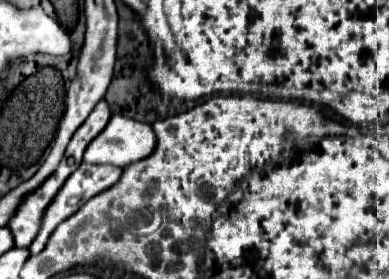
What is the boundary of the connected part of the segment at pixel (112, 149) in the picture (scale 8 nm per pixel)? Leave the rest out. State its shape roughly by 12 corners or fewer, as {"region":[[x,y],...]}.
{"region":[[113,115],[83,161],[125,167],[153,153],[149,123]]}

